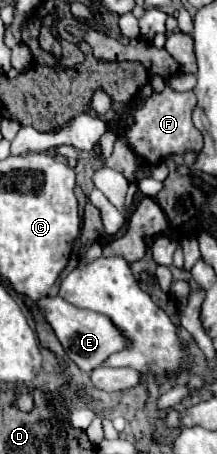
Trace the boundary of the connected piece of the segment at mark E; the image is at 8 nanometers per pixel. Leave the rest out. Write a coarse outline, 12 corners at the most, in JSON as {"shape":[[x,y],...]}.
{"shape":[[45,297],[45,317],[85,373],[131,341],[101,313]]}

